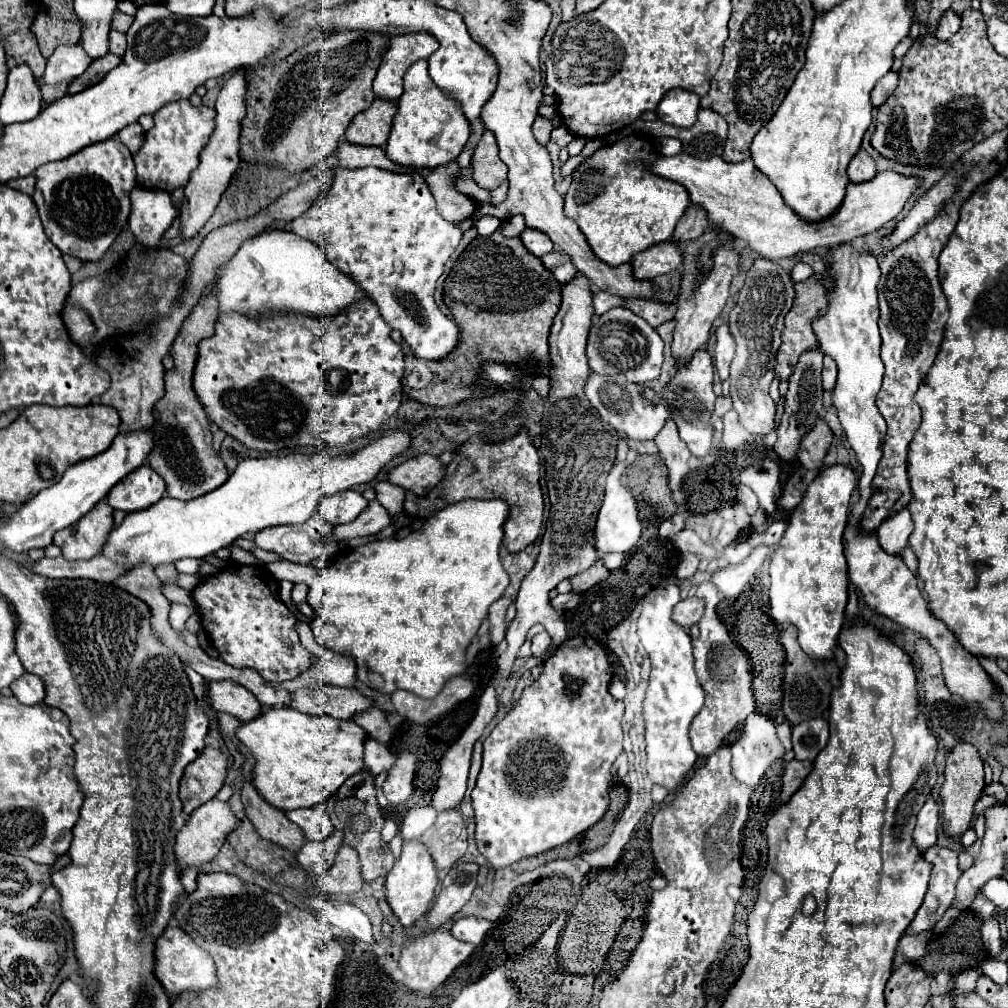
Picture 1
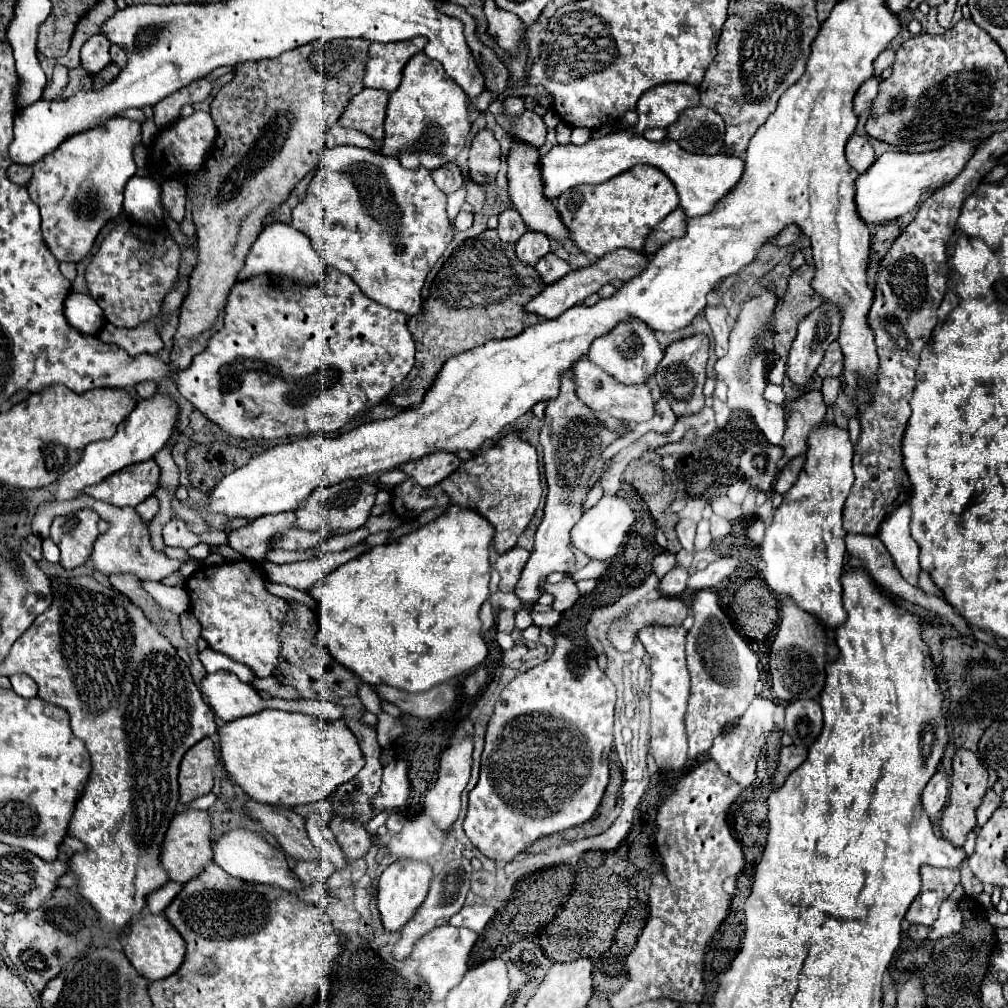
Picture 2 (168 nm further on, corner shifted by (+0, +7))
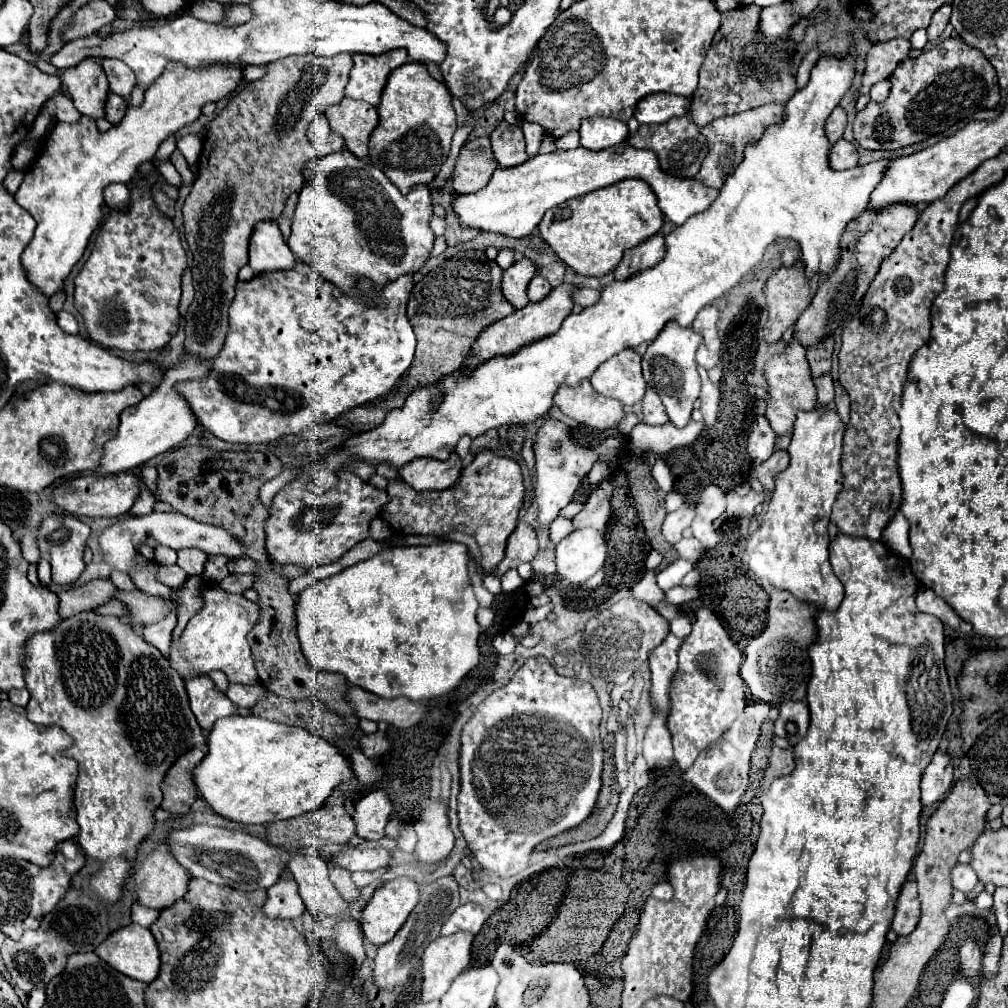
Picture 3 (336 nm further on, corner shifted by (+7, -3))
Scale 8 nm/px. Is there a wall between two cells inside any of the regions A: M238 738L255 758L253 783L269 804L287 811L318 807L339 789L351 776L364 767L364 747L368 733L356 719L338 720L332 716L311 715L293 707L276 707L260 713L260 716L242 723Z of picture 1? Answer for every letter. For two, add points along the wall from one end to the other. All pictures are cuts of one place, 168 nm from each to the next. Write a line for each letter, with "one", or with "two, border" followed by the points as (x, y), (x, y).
A: one

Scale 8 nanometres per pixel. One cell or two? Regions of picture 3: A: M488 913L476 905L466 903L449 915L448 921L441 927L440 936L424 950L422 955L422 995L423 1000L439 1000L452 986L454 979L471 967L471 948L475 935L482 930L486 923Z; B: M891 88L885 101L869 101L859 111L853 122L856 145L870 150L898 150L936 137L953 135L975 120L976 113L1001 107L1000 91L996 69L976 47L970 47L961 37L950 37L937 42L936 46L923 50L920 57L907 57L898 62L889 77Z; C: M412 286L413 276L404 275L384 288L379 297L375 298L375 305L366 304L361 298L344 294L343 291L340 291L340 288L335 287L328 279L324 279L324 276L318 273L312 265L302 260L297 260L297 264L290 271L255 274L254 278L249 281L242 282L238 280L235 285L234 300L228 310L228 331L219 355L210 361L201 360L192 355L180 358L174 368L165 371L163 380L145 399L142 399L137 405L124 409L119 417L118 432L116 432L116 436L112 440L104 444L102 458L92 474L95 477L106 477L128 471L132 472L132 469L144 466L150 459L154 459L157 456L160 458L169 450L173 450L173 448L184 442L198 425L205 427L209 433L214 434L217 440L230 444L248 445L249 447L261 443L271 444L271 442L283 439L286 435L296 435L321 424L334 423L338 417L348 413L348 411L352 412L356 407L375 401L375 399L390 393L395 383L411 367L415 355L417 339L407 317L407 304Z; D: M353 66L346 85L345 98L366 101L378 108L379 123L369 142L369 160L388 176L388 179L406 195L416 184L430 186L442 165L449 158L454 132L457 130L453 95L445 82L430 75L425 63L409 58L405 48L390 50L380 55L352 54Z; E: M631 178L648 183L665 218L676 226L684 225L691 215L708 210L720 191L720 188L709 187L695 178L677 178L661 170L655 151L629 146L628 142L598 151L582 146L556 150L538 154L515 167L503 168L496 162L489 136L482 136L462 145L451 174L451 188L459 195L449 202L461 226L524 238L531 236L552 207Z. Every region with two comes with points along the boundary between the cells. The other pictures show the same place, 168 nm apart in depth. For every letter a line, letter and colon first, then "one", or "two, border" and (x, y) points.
A: two, border (440, 936), (460, 930), (467, 931), (474, 936)
B: one
C: two, border (210, 361), (207, 374), (200, 378), (179, 381), (173, 387), (187, 402), (198, 424)
D: two, border (410, 59), (398, 66), (389, 75), (383, 86), (381, 99), (377, 107)
E: two, border (499, 167), (482, 188), (473, 192), (459, 194)

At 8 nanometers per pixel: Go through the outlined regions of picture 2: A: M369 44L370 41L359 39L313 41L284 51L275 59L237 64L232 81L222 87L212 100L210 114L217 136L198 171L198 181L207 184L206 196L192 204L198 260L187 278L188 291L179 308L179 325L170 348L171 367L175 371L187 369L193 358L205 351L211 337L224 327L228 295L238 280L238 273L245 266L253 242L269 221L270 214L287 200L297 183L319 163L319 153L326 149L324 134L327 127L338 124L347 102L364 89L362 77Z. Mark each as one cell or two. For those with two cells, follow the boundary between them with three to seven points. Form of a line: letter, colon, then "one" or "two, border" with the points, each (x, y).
A: one

